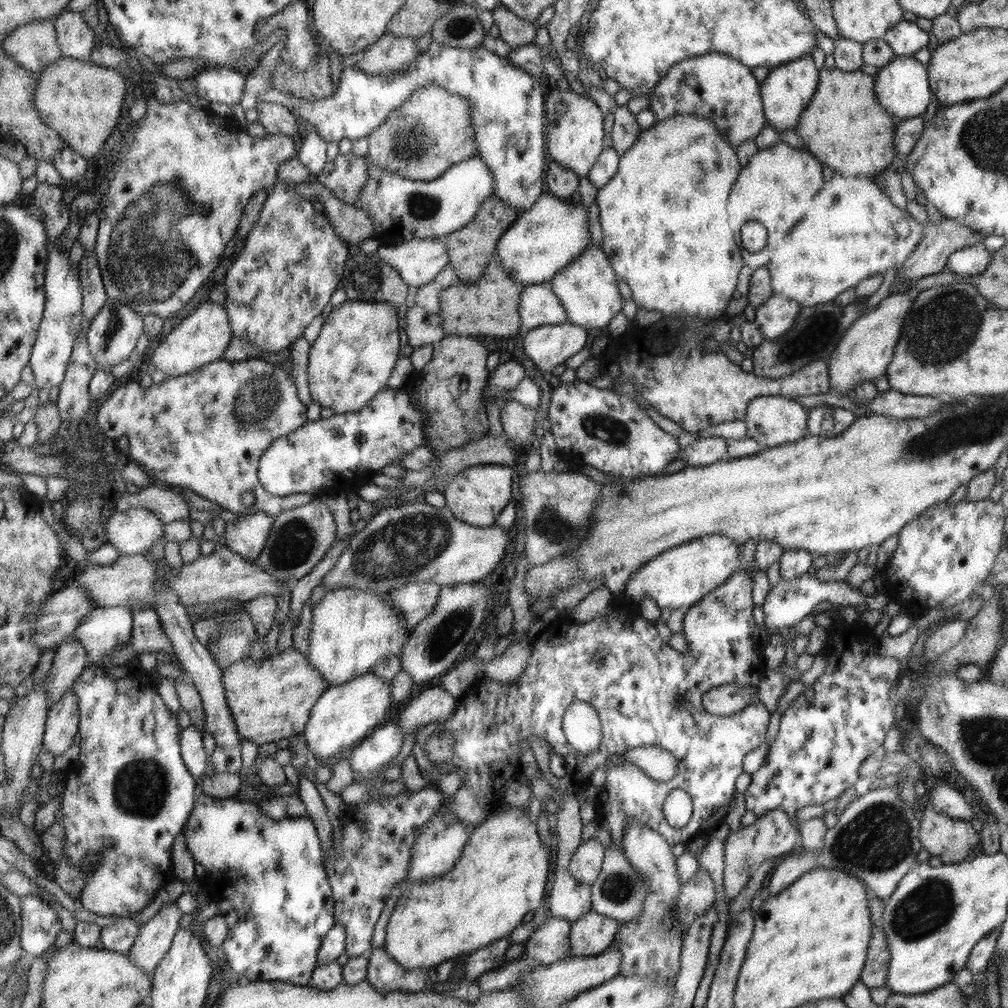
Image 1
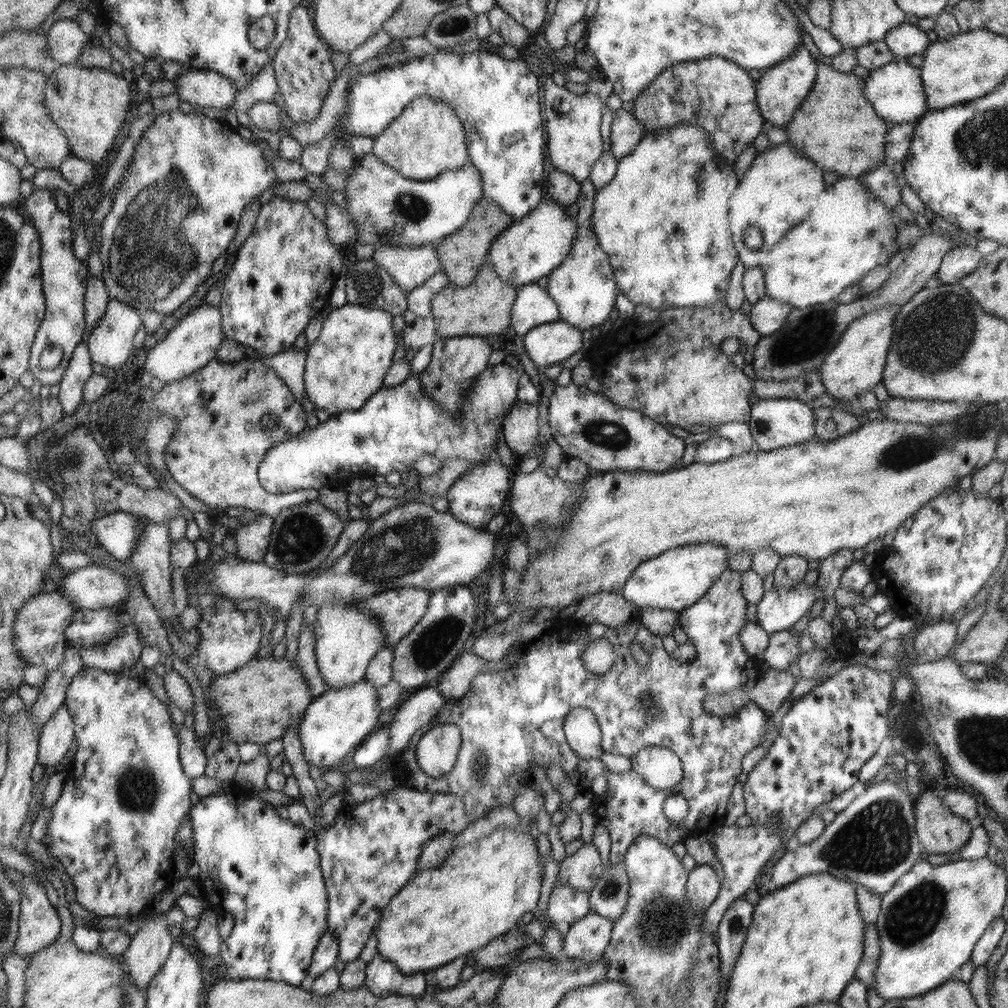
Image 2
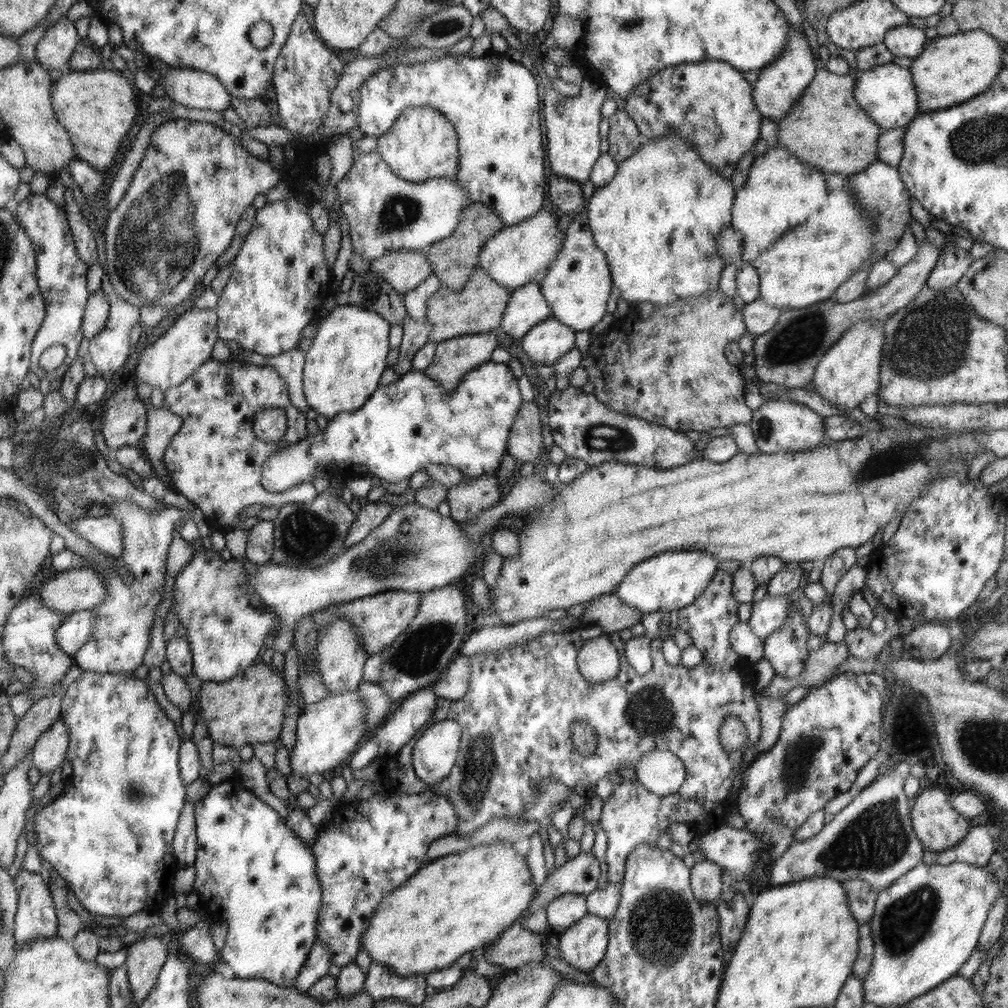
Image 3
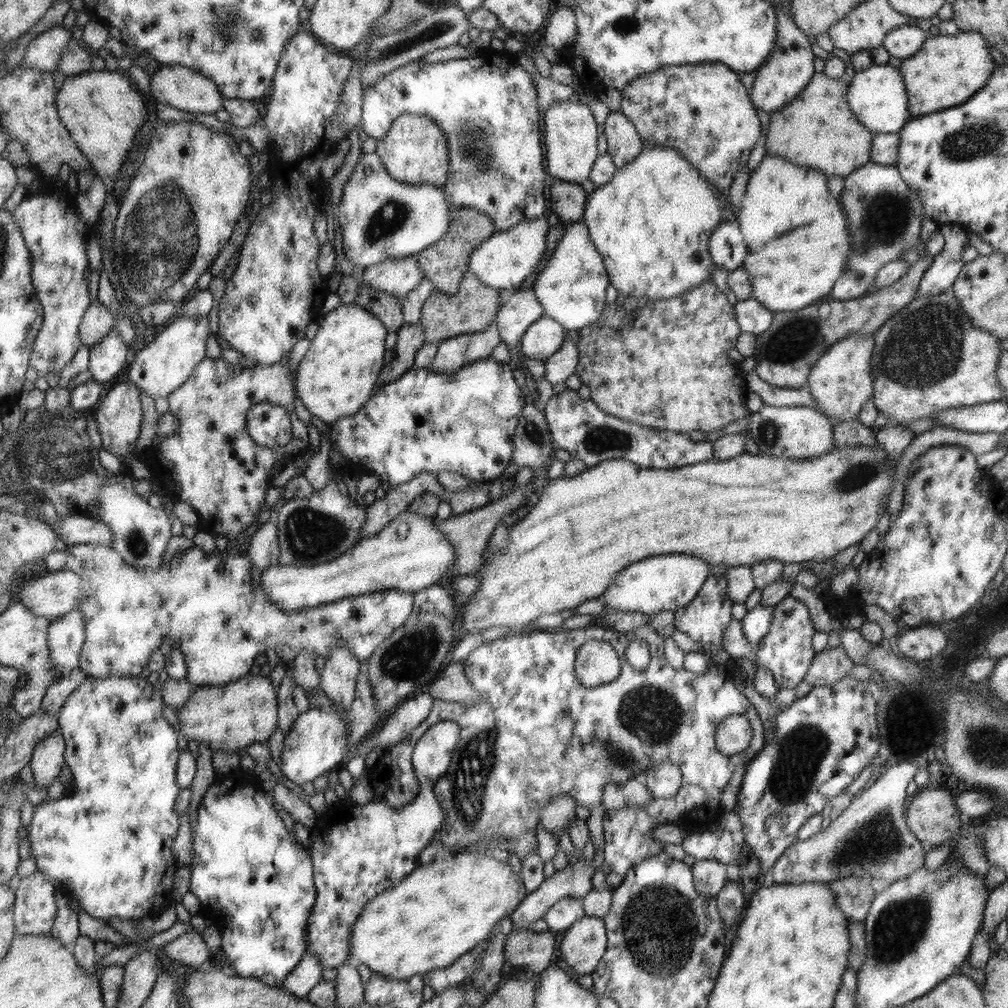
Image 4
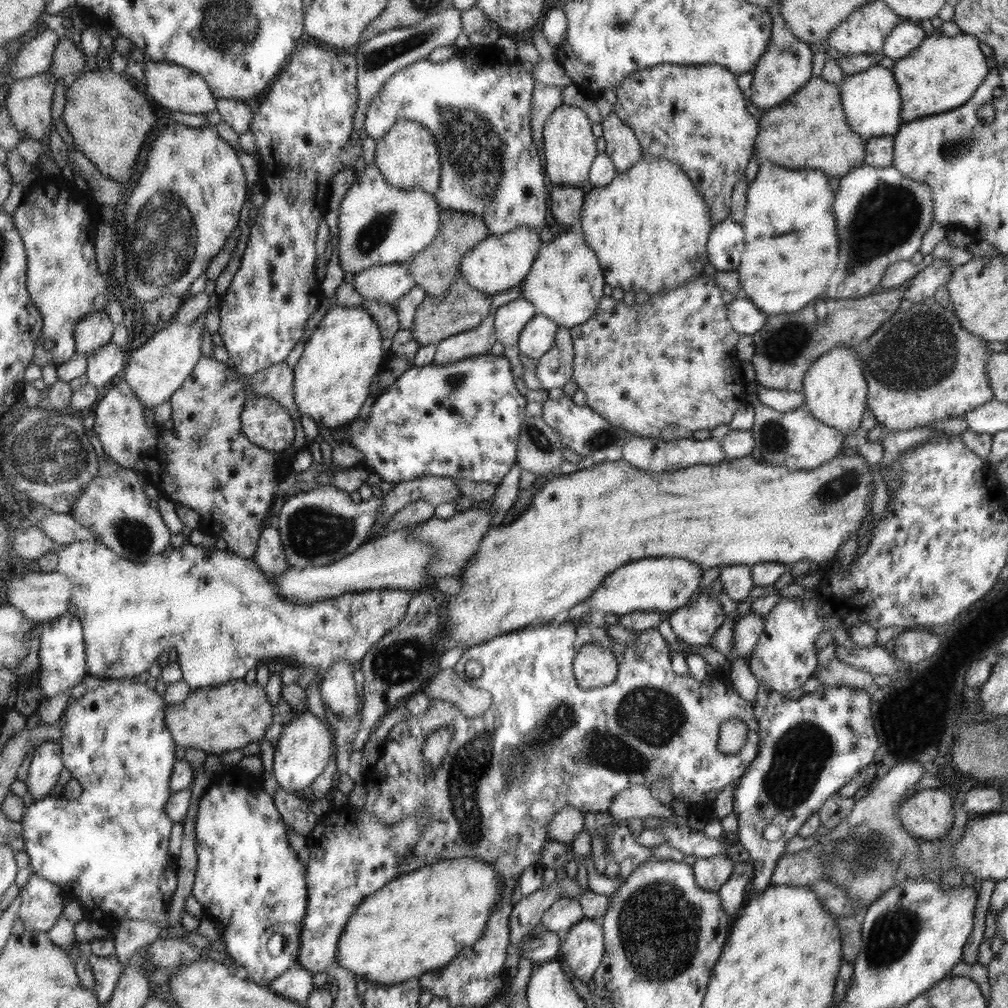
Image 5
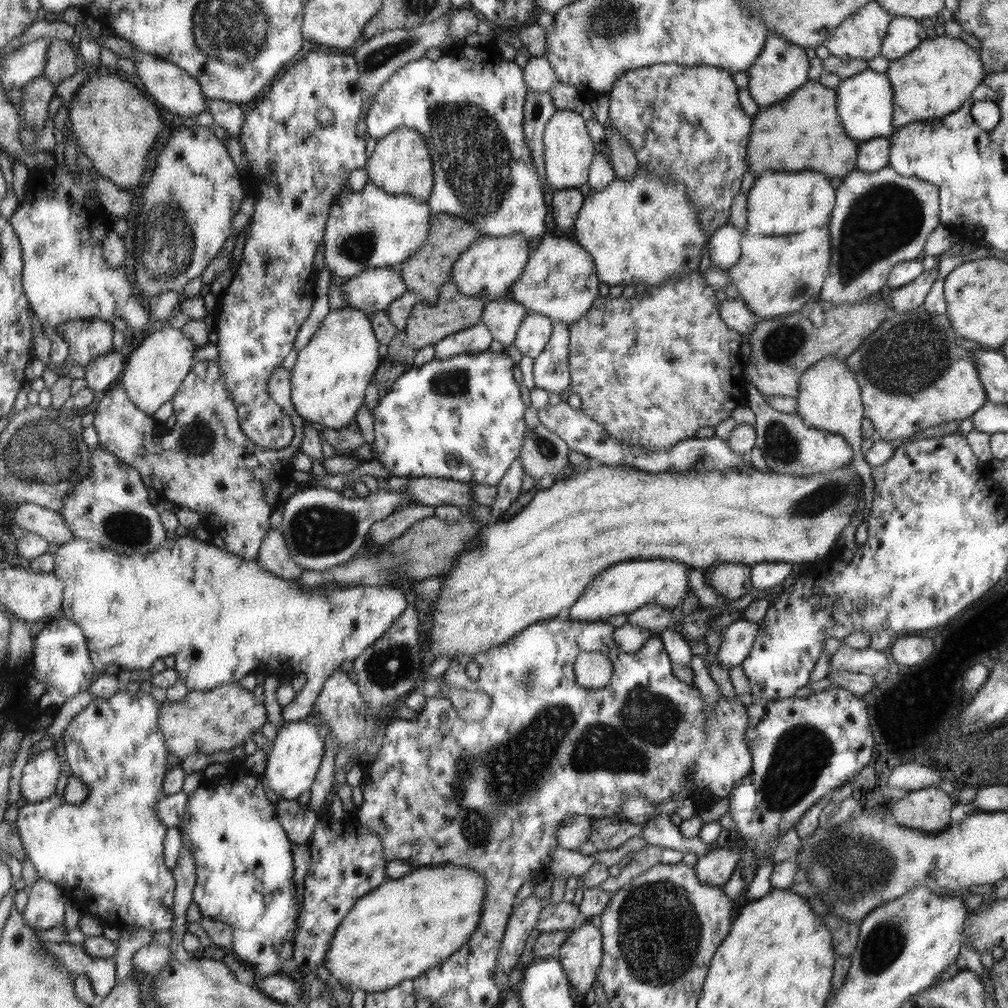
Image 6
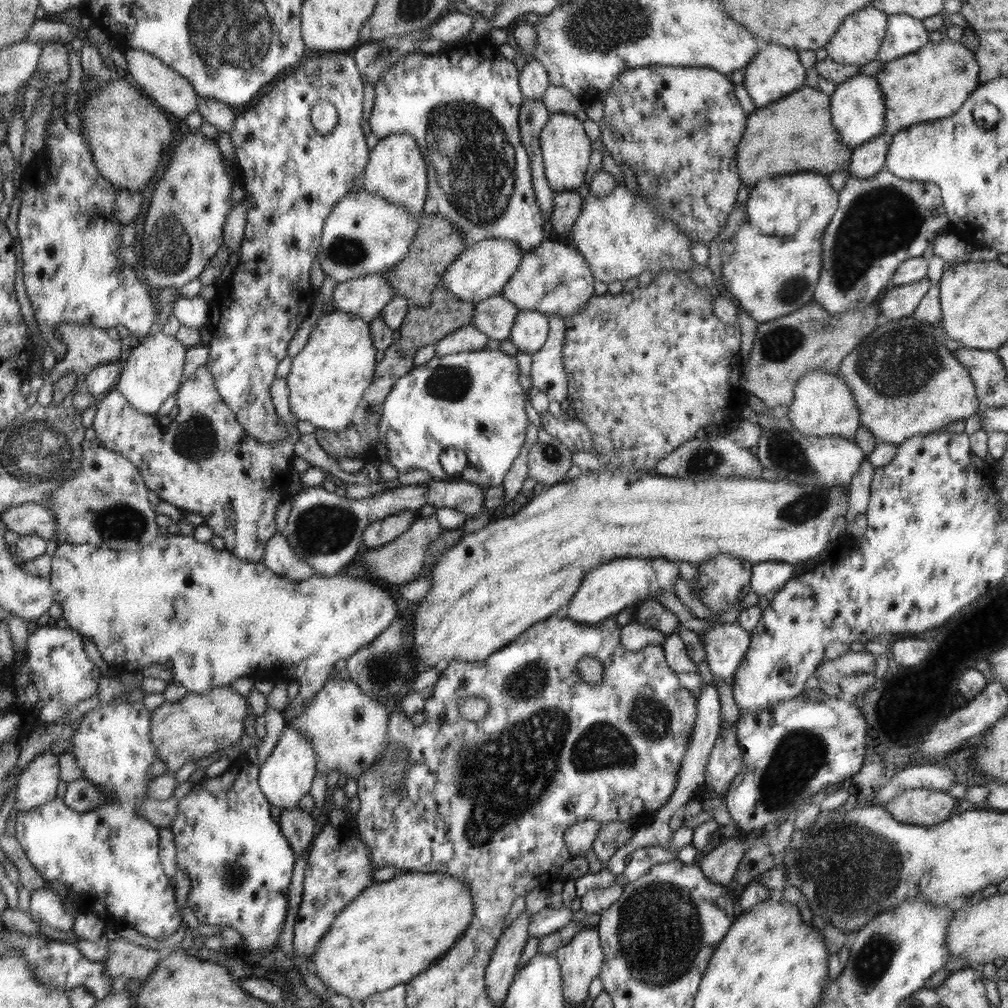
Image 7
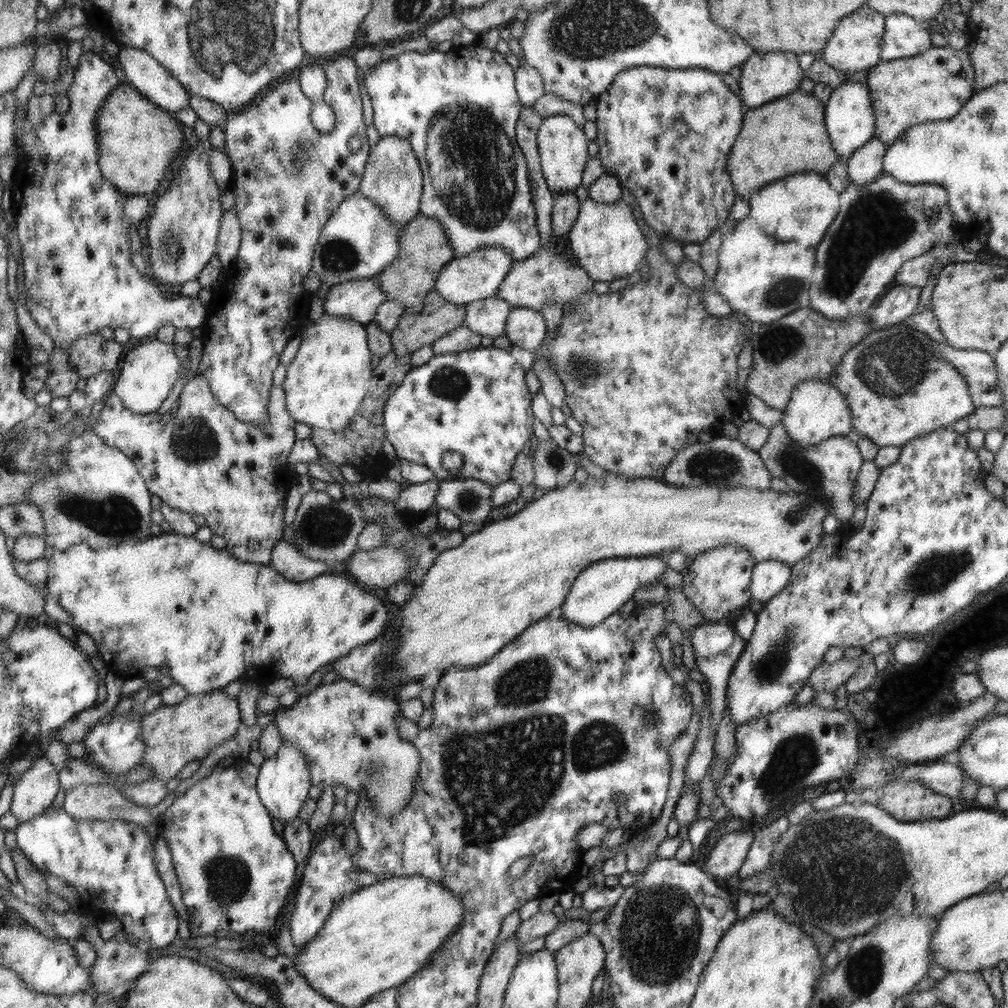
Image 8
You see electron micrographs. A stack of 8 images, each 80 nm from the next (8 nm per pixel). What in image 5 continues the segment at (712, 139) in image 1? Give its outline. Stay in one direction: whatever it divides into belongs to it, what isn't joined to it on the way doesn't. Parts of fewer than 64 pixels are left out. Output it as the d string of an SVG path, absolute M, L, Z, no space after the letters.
M641 158L608 186L586 190L578 228L603 266L612 288L664 294L704 275L708 236L713 230L711 204L690 175L670 158Z

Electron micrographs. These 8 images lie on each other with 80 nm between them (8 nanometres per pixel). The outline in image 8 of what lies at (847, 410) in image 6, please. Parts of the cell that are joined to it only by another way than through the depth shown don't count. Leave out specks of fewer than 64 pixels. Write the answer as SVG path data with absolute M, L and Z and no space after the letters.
M811 380L801 382L791 390L791 397L782 411L781 423L792 440L796 440L798 447L808 448L816 446L820 441L835 436L851 436L852 413L846 399L840 391L829 381Z

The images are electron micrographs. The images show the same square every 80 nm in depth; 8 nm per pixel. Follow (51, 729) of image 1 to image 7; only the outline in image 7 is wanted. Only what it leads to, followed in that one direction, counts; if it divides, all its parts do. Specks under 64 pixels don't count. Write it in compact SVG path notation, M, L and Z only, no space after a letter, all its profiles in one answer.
M45 751L22 770L17 780L15 806L19 812L40 808L56 798L56 788L58 760Z

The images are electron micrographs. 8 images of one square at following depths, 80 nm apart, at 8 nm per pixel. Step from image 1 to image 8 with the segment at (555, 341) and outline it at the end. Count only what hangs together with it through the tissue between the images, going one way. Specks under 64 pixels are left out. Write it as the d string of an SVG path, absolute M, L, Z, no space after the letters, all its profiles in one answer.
M512 307L507 316L506 334L513 346L534 353L547 341L547 319L540 311Z

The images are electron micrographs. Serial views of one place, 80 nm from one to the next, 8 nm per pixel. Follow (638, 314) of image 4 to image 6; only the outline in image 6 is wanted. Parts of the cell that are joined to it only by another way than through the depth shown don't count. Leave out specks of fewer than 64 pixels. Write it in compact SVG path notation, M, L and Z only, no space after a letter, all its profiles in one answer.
M700 271L680 274L676 278L670 278L658 286L648 286L642 296L634 295L633 298L611 298L610 295L596 298L586 316L579 318L568 325L570 332L570 352L568 355L569 373L571 383L569 389L572 393L578 394L582 404L580 410L590 418L594 418L603 426L603 429L611 434L619 442L625 442L631 446L641 446L645 452L651 450L666 450L676 445L680 441L694 438L699 430L707 433L712 431L722 420L730 418L734 408L724 408L726 402L734 402L736 406L747 404L747 382L743 373L743 366L738 358L738 350L742 344L742 334L731 330L722 319L719 313L719 302L716 299L716 289L708 286L704 281L704 276Z

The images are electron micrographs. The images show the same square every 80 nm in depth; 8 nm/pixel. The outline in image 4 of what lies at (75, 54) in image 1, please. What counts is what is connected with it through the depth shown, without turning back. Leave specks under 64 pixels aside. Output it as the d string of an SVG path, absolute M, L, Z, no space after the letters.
M63 25L52 27L32 39L21 60L28 68L35 68L49 73L54 72L60 60L60 54L68 41L72 39L72 30Z

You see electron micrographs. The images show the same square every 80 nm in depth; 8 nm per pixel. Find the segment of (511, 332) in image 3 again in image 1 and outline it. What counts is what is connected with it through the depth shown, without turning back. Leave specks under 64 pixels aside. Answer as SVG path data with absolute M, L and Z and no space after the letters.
M546 284L526 286L522 292L519 310L522 317L522 335L539 326L559 325L568 320L564 307L550 285Z

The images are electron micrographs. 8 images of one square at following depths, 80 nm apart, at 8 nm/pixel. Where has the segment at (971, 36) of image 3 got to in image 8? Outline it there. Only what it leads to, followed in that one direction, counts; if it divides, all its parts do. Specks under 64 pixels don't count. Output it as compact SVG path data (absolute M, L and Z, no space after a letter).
M933 45L924 54L912 58L886 62L880 61L868 70L865 76L872 108L875 110L875 134L873 138L891 145L905 130L920 123L954 118L964 103L974 94L974 69L965 49L953 50L952 47Z

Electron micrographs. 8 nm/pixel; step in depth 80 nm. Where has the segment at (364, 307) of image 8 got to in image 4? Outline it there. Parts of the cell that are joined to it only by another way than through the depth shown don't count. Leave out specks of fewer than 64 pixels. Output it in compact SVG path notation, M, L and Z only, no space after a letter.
M412 254L404 259L392 258L370 266L364 270L362 283L402 300L423 279L424 273L420 271L417 254Z

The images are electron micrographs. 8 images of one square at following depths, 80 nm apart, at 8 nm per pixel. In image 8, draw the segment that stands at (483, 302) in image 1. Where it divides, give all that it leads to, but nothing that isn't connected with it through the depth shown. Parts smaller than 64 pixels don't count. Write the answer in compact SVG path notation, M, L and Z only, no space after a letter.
M435 290L427 294L423 303L424 308L419 313L406 310L398 321L395 330L390 333L392 351L396 356L411 354L416 350L423 349L424 346L435 345L440 338L452 333L454 329L462 327L463 321L466 320L467 310L465 305L446 302Z

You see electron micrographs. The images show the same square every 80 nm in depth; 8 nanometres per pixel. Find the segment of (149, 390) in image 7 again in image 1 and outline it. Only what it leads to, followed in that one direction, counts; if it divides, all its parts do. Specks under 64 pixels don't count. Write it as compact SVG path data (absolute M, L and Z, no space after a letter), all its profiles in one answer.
M210 300L170 327L161 337L162 340L156 346L151 360L166 376L182 376L212 361L220 360L224 350L230 346L230 340L235 337L227 307Z

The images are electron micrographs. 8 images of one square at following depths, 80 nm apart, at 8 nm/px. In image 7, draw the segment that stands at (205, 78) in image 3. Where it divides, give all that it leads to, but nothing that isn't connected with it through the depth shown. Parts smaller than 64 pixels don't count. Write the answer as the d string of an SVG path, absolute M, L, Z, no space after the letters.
M127 47L123 49L122 53L127 62L127 74L132 74L132 78L140 86L140 90L148 95L148 98L159 103L161 107L180 119L184 119L190 112L198 110L198 98L200 96L195 87L175 70L172 70L170 66L156 58L155 55L148 54L148 51Z

